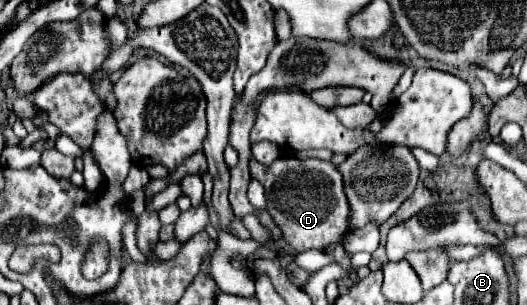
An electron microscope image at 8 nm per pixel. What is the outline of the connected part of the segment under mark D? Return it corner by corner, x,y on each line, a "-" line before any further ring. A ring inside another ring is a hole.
280,158
272,166
264,166
252,160
250,176
266,188
268,212
296,252
328,248
346,236
350,226
350,204
344,192
342,174
334,164
318,158

